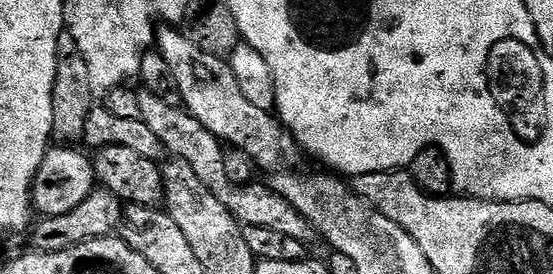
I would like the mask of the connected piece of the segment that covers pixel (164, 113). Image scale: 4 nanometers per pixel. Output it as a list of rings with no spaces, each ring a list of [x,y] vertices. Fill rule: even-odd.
[[[146,90],[140,93],[138,118],[149,126],[172,157],[189,162],[193,171],[197,173],[198,179],[241,225],[265,226],[265,230],[278,230],[281,234],[289,234],[289,238],[297,238],[304,242],[316,239],[315,227],[297,210],[293,210],[293,206],[289,206],[289,202],[285,202],[285,198],[281,198],[281,194],[277,194],[274,187],[267,185],[266,188],[258,182],[249,184],[232,182],[229,174],[225,174],[223,141],[209,134],[209,130],[205,130],[205,126],[201,126],[201,122],[197,122],[197,118],[193,118],[186,108],[170,100],[157,98],[152,92]]]

